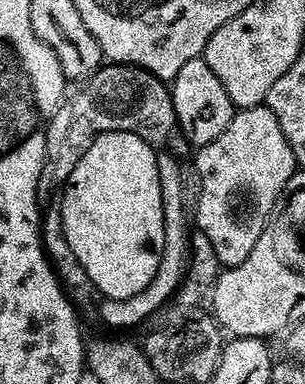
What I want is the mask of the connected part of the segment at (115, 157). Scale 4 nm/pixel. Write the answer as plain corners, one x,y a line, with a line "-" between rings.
99,132
91,146
73,164
60,193
62,230
71,253
79,260
94,289
106,300
126,300
143,290
155,278
163,258
163,198
159,182
158,153
139,134

